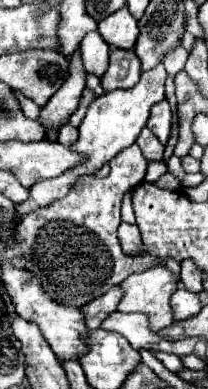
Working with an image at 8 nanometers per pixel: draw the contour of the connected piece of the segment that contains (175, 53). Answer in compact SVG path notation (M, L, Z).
M178 46L178 48L174 48L172 52L168 52L168 54L164 56L162 64L164 64L164 68L166 68L168 74L176 76L180 70L184 70L186 58L188 58L188 52L186 52L182 46Z

